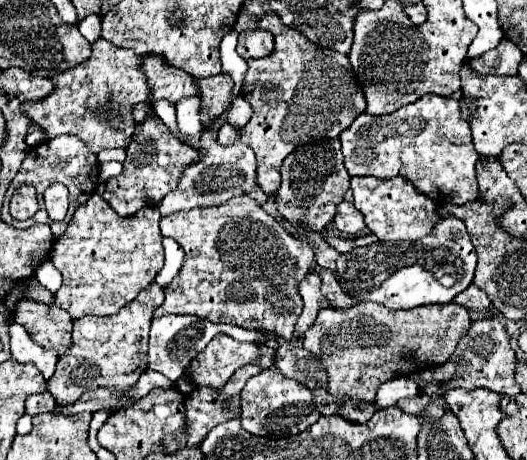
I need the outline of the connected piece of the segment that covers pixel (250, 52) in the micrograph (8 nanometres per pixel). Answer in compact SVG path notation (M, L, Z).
M248 29L238 37L238 53L246 59L268 57L274 51L274 37L264 29Z

